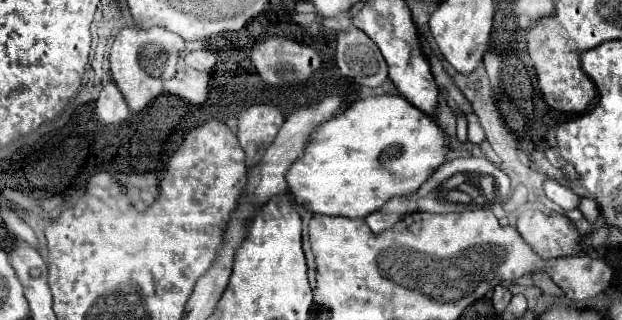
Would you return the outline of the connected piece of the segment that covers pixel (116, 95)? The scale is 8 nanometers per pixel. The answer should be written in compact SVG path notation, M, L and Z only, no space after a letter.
M106 83L102 87L100 97L96 101L96 115L98 115L98 121L102 121L104 125L118 125L126 121L126 117L130 115L130 109L120 89L114 83Z

